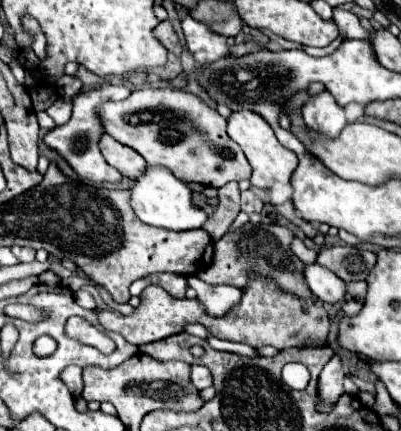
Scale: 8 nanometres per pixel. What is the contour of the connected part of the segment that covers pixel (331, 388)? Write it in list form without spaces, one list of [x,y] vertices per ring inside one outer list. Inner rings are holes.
[[[334,354],[328,364],[324,366],[324,370],[320,372],[320,380],[318,380],[318,394],[320,394],[320,404],[318,408],[322,412],[326,412],[330,408],[330,404],[334,404],[342,394],[342,380],[344,380],[346,372],[342,366],[342,358],[338,354]]]

